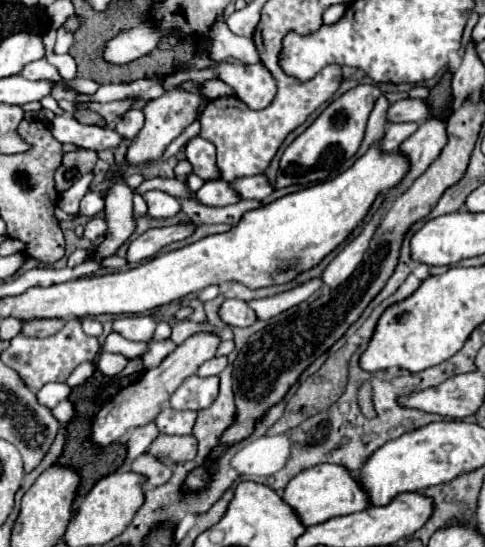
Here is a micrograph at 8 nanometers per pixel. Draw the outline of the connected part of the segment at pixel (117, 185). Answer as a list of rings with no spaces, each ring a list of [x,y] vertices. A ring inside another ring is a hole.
[[[122,177],[112,179],[112,187],[106,195],[106,223],[108,235],[98,249],[98,259],[110,257],[116,249],[132,235],[134,215],[132,215],[132,189],[126,187]]]

